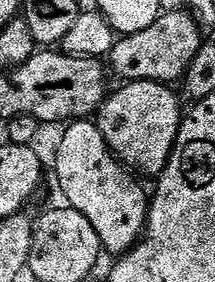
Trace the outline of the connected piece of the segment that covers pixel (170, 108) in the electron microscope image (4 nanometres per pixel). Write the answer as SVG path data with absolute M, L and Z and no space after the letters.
M152 80L129 81L120 87L97 109L98 128L110 150L124 166L151 178L159 177L168 164L180 132L184 117L181 97L169 85L154 83Z

